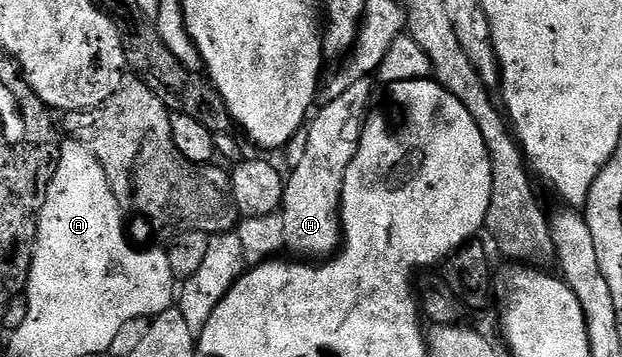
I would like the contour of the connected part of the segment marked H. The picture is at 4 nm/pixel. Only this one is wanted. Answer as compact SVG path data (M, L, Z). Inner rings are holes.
M370 77L360 78L343 92L342 96L330 99L308 125L309 139L304 154L296 159L296 166L288 175L285 184L285 195L281 201L279 211L285 229L285 244L291 251L298 250L298 255L308 256L313 260L321 260L326 256L337 253L342 241L341 232L341 193L343 192L343 180L345 179L347 168L354 162L355 154L361 143L361 136L364 130L364 122L373 103L373 84Z

